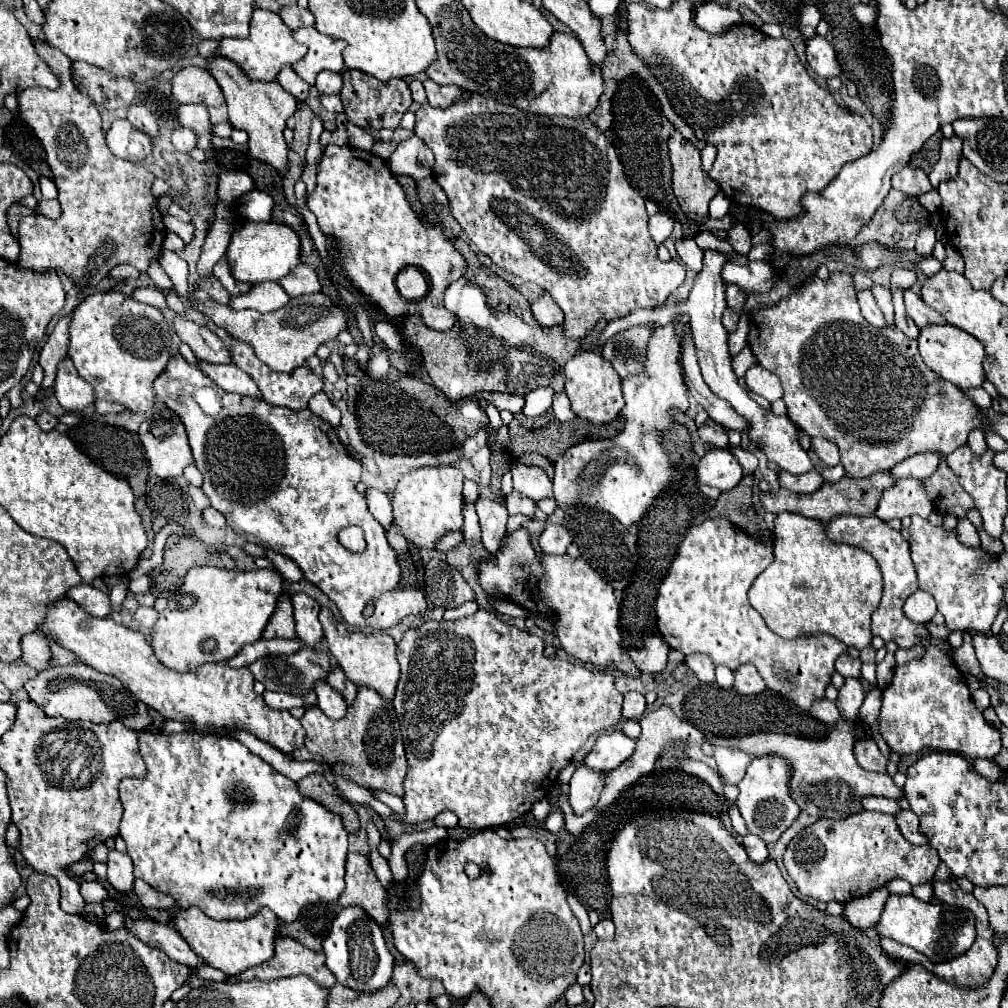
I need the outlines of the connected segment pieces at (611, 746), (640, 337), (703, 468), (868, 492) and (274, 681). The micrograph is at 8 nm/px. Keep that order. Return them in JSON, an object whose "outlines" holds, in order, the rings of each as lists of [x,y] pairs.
{"outlines":[[[[610,732],[596,738],[594,748],[584,758],[584,766],[594,772],[608,772],[618,768],[628,756],[632,756],[634,740],[624,736],[622,732]]],[[[630,326],[628,330],[616,332],[602,344],[602,356],[614,366],[620,378],[628,374],[644,374],[646,346],[652,336],[648,326]]],[[[730,446],[712,448],[704,454],[698,464],[698,480],[708,486],[716,486],[720,490],[732,490],[744,476],[744,470]]],[[[888,472],[884,474],[874,474],[862,480],[852,480],[852,478],[842,478],[840,482],[824,482],[820,490],[814,494],[794,494],[786,488],[780,488],[778,492],[768,492],[762,494],[762,506],[770,512],[800,512],[802,516],[816,518],[826,522],[828,518],[834,518],[838,514],[856,514],[856,516],[872,516],[876,510],[876,500],[880,500],[880,494],[894,486],[894,480]]],[[[304,646],[302,650],[298,650],[294,654],[270,654],[270,656],[258,658],[248,668],[254,674],[254,678],[264,684],[266,690],[288,692],[288,694],[296,694],[296,696],[306,696],[308,692],[312,692],[316,682],[326,680],[328,674],[332,672],[328,654],[318,648],[310,648],[310,646]]]]}

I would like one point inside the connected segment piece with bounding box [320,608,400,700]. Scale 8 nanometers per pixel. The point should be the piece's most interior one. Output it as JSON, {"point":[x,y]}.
{"point":[370,660]}

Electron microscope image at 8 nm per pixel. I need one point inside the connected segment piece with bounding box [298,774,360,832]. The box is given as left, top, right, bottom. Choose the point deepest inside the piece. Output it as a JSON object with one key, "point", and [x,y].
{"point":[315,786]}

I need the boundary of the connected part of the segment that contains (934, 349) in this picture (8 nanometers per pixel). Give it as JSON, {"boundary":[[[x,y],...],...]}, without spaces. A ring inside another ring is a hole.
{"boundary":[[[944,324],[944,326],[928,326],[920,332],[918,338],[918,350],[920,356],[924,360],[924,364],[934,370],[940,378],[950,380],[952,384],[956,384],[962,390],[968,388],[980,388],[986,380],[982,362],[984,362],[984,346],[968,332],[952,326],[952,324]]]}

